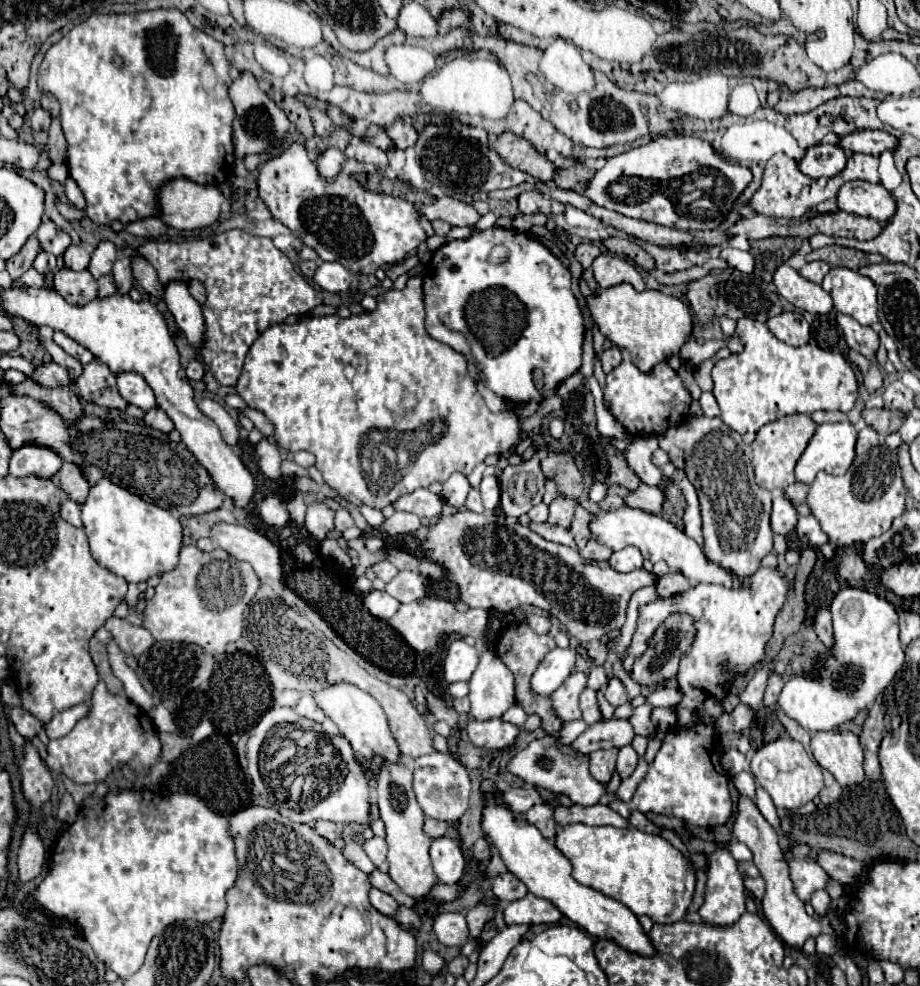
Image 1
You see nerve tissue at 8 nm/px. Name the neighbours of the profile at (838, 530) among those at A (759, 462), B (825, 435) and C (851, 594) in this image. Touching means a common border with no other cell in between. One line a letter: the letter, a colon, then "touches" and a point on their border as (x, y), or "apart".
A: apart
B: touches (831, 473)
C: apart

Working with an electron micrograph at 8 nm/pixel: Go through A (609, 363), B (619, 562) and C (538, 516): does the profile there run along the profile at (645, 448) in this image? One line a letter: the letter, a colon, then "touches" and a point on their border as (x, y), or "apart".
A: apart
B: apart
C: apart

